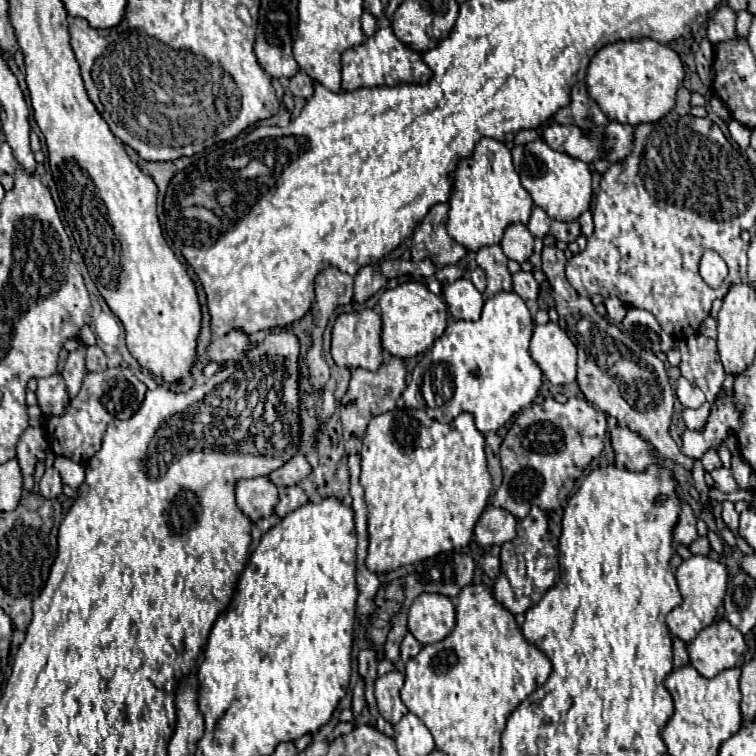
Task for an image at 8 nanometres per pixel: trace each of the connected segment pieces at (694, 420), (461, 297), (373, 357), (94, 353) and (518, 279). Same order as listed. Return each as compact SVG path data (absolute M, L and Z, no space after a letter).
M705 402L701 408L697 410L691 410L691 408L683 408L681 412L681 418L683 422L687 424L687 428L699 428L699 424L703 424L703 420L707 420L707 412L709 412L711 404Z
M459 278L443 288L443 298L453 318L479 320L483 310L483 296L469 278Z
M359 310L349 314L339 314L333 326L333 338L331 338L331 356L337 366L341 368L365 368L369 372L377 372L383 364L383 348L379 340L381 332L381 320L375 310Z
M97 344L85 348L85 362L89 372L101 372L103 368L107 368L107 356Z
M519 270L517 274L513 274L513 290L523 298L523 300L535 300L539 294L539 286L533 278L531 272L523 272Z

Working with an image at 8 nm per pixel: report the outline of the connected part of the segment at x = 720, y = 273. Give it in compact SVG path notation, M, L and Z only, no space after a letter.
M707 250L700 260L699 273L707 284L717 288L722 283L722 278L727 276L728 268L715 251Z

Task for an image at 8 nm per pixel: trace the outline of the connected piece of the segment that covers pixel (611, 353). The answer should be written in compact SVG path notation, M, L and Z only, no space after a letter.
M545 246L541 256L541 270L551 282L551 294L555 298L555 310L559 314L559 320L565 324L569 338L575 342L579 350L577 382L585 398L603 412L617 418L619 424L625 424L633 432L641 434L643 440L651 442L657 448L657 452L665 458L673 460L675 464L681 464L687 470L693 470L695 460L683 456L679 446L669 436L673 390L669 378L665 376L665 370L661 370L661 366L653 362L653 354L647 354L643 348L639 348L639 344L635 344L635 340L623 336L623 332L615 324L611 326L609 320L599 316L589 298L581 298L575 292L575 288L565 280L565 254L559 248Z

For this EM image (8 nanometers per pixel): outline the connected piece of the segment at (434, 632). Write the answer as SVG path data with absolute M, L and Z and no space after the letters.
M423 594L409 608L409 632L421 644L443 640L455 626L455 604L447 596Z

